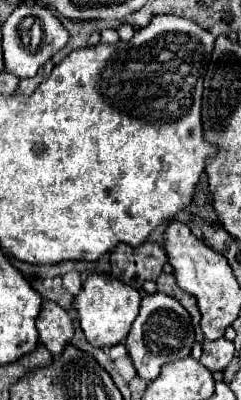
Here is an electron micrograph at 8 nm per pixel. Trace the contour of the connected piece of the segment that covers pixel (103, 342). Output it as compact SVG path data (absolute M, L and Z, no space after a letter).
M91 274L85 280L79 296L75 298L73 308L77 308L79 312L79 322L87 342L99 348L111 348L127 338L131 324L137 318L139 302L141 294L133 286L127 286L125 282L115 278L113 274Z

